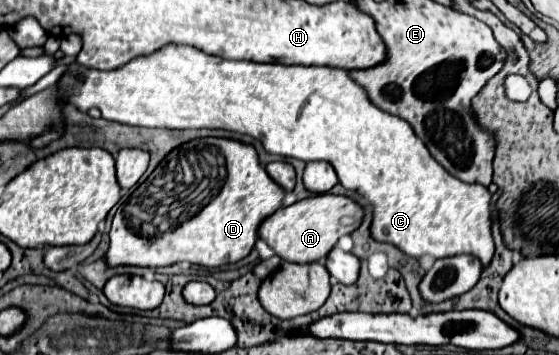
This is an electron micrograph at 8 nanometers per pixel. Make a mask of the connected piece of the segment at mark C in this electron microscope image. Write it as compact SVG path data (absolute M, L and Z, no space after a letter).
M163 47L161 51L155 51L153 55L147 57L137 57L133 61L129 61L127 65L123 65L121 69L115 71L97 71L97 69L87 69L81 67L79 63L71 63L69 71L63 75L63 79L59 81L59 85L63 85L63 93L69 95L69 103L75 105L79 111L89 111L91 107L99 107L103 117L107 121L117 121L123 125L135 125L135 127L149 127L149 129L225 129L225 131L235 131L241 135L249 135L253 139L259 139L265 147L267 153L273 155L281 155L281 157L293 157L293 159L301 159L305 163L309 163L311 159L323 159L327 163L333 165L339 183L351 191L361 193L371 205L373 205L373 225L371 225L371 235L377 241L387 241L397 245L403 253L411 255L411 257L423 257L423 255L431 255L435 259L441 257L453 257L459 253L471 253L475 257L481 259L483 265L489 265L495 245L493 245L493 237L491 237L491 193L487 191L487 187L483 185L469 185L459 181L457 177L449 175L429 153L429 149L421 143L421 139L413 133L411 125L407 121L403 121L401 117L393 117L385 111L381 111L379 107L375 107L365 89L361 85L357 85L347 71L343 69L333 69L333 67L303 67L303 65L279 65L279 63L249 63L249 61L227 61L221 57L213 57L207 55L199 49L193 47Z

